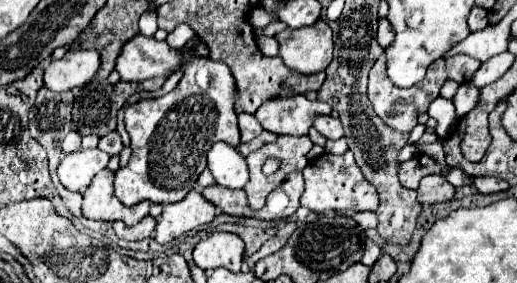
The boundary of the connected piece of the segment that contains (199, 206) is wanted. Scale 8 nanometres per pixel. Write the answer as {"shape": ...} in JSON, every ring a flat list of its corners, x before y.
{"shape":[[192,189,182,201,164,205,162,217,156,225,154,239,160,245,166,245,172,239,182,237,184,233,210,223,214,219,214,215,216,215,216,207,210,201,206,201,204,197,200,197,198,191]]}

